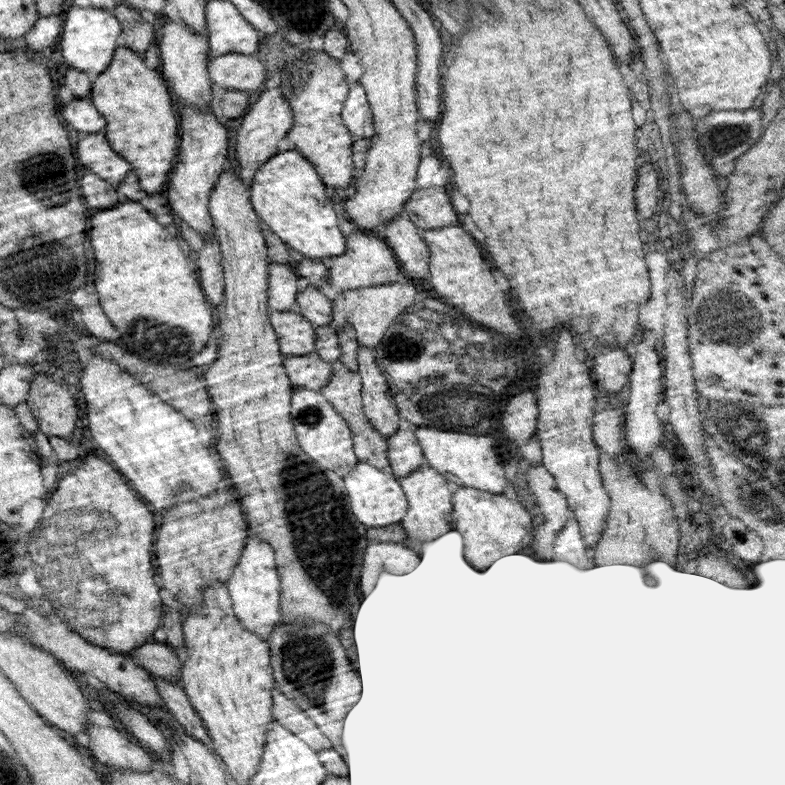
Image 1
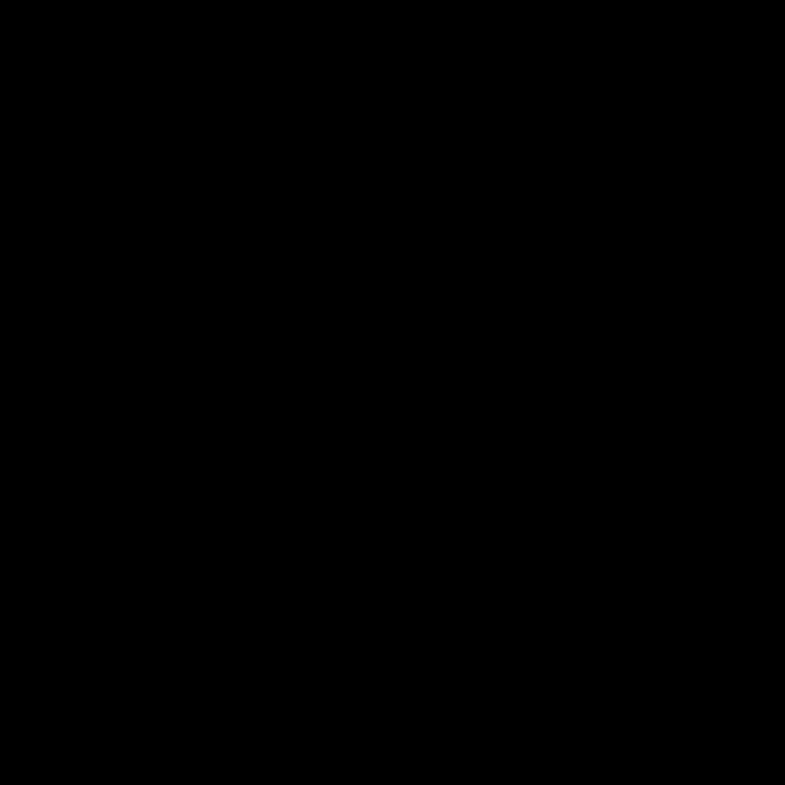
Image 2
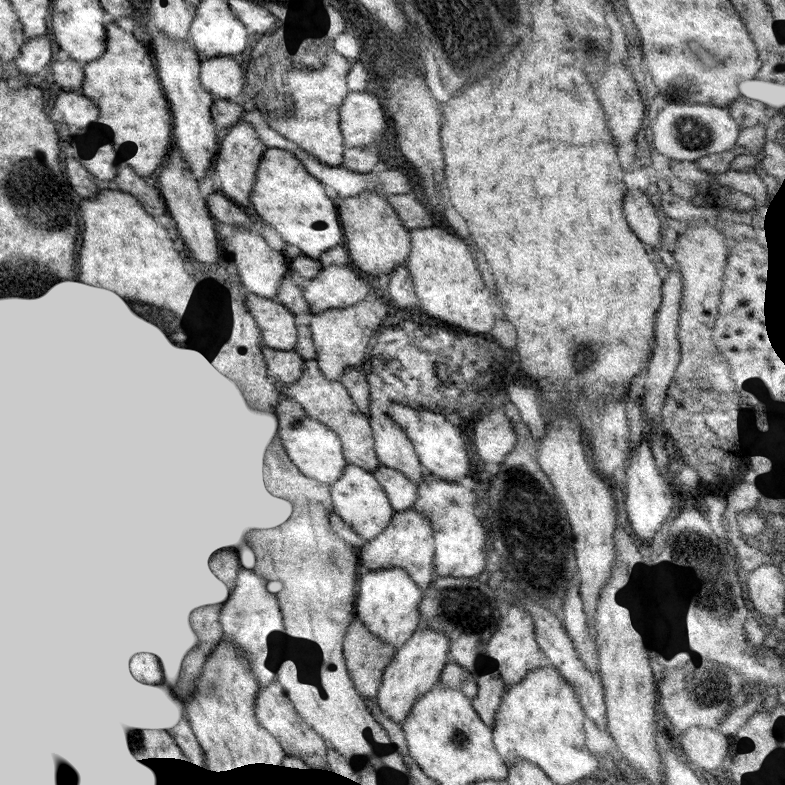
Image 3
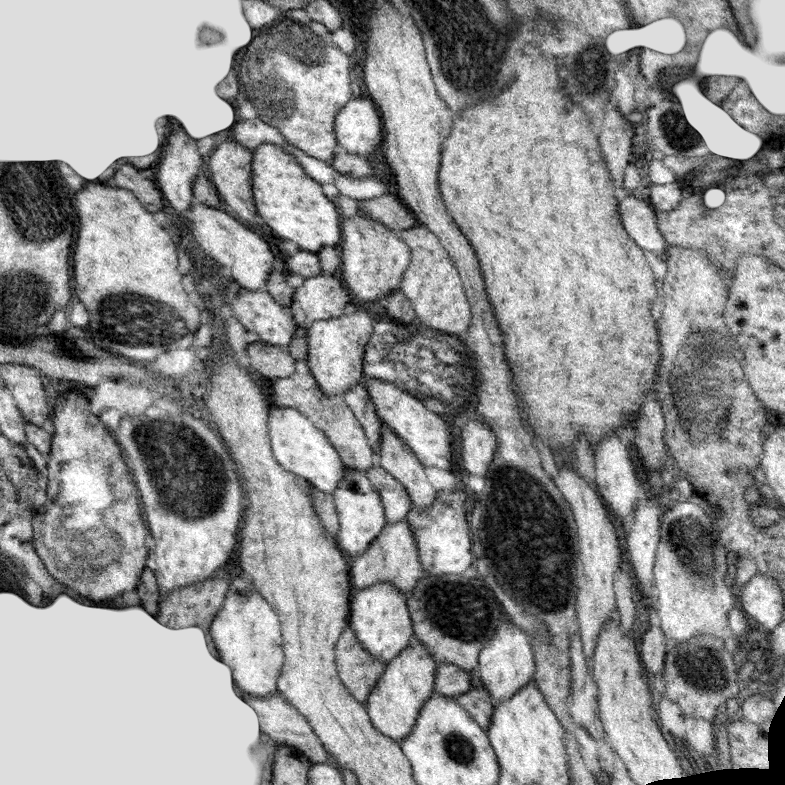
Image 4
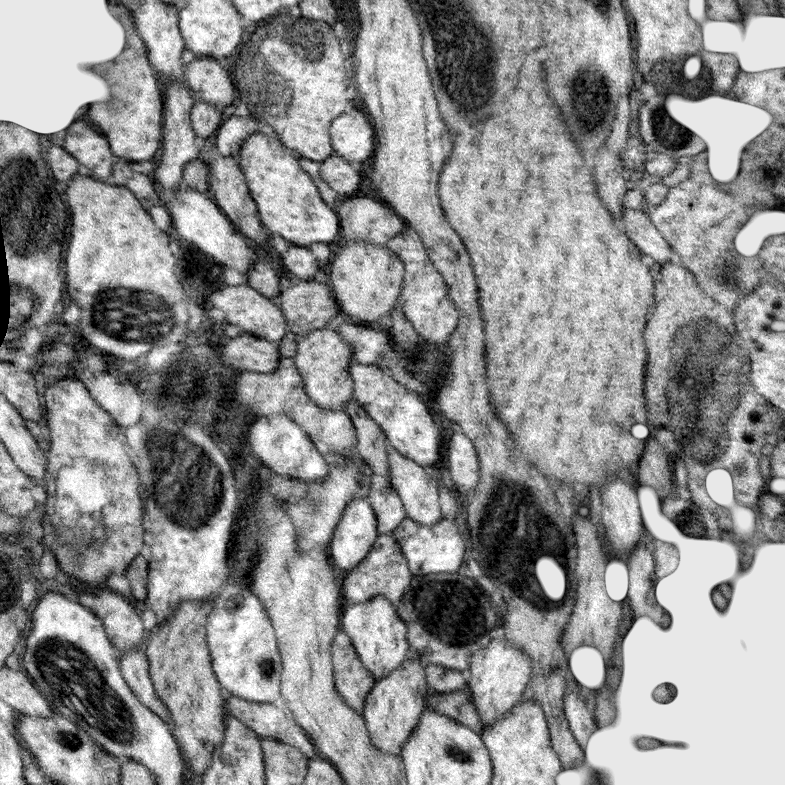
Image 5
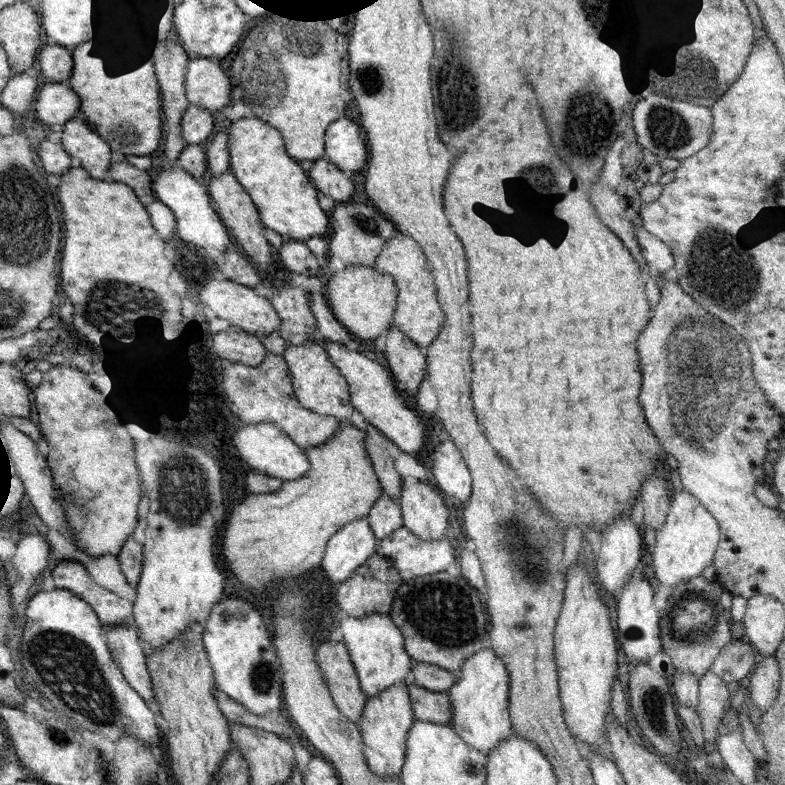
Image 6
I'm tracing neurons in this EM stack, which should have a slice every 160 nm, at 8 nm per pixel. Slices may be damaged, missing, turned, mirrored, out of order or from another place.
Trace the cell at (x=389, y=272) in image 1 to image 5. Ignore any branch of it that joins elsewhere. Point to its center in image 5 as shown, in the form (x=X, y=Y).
(x=307, y=305)

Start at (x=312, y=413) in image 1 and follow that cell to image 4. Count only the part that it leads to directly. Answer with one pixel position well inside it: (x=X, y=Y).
(x=298, y=446)

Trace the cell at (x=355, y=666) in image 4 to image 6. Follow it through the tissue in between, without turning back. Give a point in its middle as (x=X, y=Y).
(x=333, y=658)

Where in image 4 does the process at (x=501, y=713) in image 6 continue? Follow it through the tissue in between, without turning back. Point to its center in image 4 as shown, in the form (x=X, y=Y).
(x=507, y=663)

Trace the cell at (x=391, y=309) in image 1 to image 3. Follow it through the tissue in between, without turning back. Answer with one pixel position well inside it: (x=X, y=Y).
(x=341, y=337)

